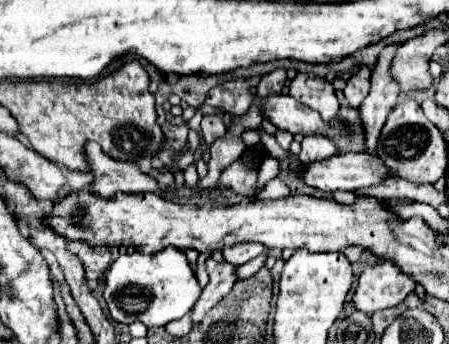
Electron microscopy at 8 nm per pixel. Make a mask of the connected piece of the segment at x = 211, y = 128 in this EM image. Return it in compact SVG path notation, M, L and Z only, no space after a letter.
M217 114L203 116L203 120L201 120L201 134L203 134L208 147L211 146L211 142L215 138L221 138L225 132L227 132L227 128L225 128L221 116L217 116Z

